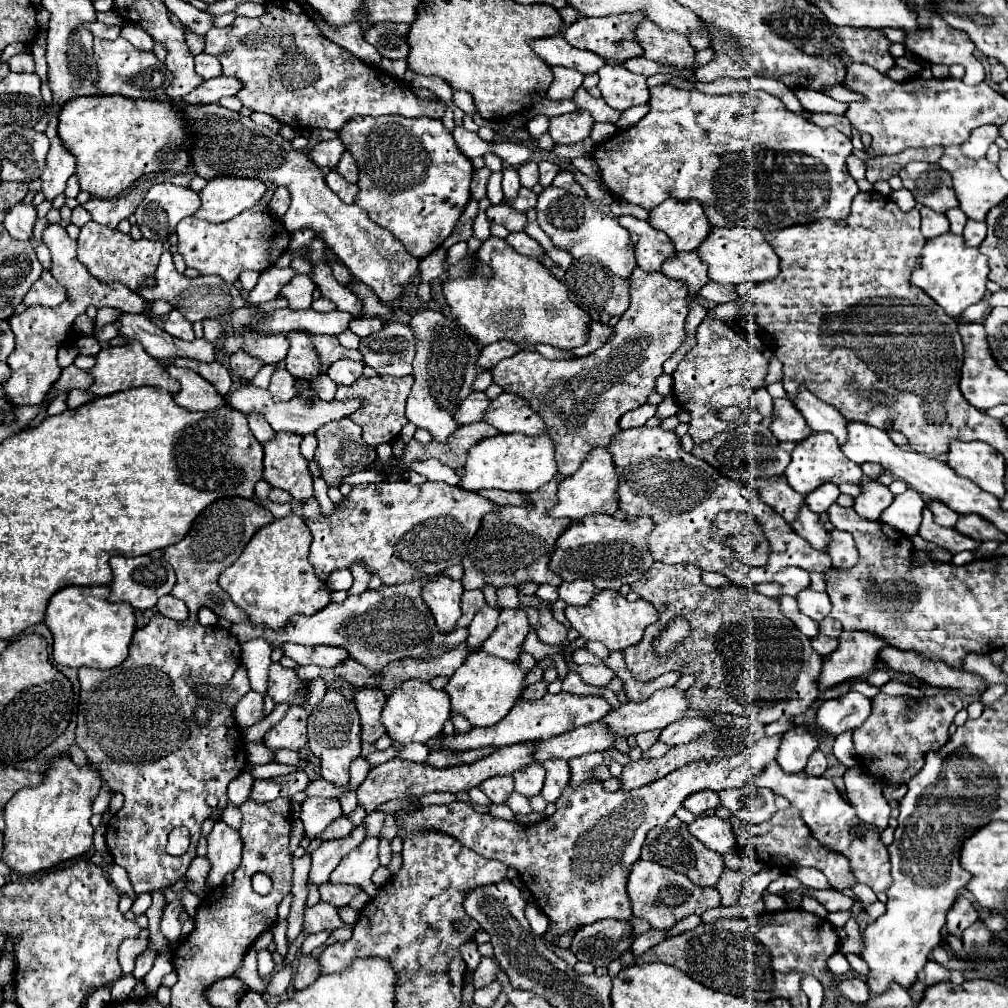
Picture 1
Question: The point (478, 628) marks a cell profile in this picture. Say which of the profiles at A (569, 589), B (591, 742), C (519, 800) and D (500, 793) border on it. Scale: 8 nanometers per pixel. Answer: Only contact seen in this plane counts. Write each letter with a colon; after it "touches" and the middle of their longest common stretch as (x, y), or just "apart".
A: apart
B: apart
C: apart
D: apart

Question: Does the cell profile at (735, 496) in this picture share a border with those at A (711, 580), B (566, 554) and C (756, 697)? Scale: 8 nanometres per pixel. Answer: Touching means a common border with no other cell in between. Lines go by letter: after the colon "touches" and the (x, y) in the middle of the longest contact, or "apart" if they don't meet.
A: touches (718, 573)
B: touches (649, 535)
C: touches (680, 563)

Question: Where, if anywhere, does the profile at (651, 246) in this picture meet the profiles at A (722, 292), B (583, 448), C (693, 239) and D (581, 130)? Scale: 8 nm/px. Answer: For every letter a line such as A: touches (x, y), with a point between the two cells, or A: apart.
A: apart
B: touches (648, 270)
C: touches (664, 233)
D: apart

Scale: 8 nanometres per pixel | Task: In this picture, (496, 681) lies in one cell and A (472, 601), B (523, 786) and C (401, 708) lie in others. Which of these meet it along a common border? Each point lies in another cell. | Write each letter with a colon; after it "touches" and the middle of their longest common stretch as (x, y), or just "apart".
A: apart
B: apart
C: touches (449, 699)

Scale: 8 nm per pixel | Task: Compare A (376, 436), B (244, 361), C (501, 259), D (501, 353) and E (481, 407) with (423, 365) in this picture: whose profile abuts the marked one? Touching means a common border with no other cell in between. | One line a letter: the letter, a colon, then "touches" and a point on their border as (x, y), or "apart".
A: touches (407, 397)
B: apart
C: touches (466, 331)
D: touches (478, 358)
E: touches (458, 408)

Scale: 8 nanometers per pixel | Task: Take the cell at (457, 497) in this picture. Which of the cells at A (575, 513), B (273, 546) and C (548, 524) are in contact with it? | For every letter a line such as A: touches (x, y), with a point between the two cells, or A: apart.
A: apart
B: touches (309, 551)
C: touches (476, 532)

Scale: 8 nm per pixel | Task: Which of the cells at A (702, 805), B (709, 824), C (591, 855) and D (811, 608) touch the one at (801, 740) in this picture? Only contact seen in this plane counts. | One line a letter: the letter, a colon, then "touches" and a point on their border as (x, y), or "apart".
A: apart
B: apart
C: touches (779, 747)
D: apart

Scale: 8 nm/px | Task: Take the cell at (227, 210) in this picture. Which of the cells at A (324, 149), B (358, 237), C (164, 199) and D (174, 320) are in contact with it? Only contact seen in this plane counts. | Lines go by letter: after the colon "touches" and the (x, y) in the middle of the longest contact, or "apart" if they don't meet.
A: apart
B: touches (240, 177)
C: touches (200, 204)
D: apart

